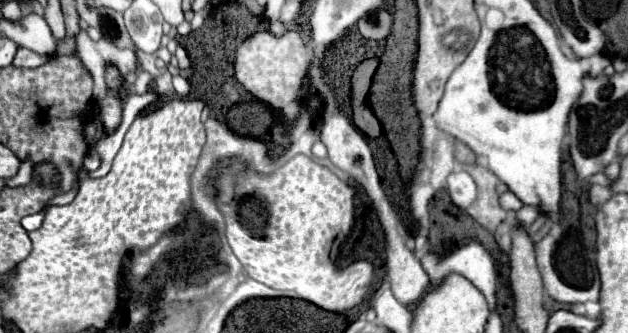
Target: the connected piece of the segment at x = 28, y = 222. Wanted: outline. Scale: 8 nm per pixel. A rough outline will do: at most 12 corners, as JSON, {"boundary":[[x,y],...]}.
{"boundary":[[45,210],[29,214],[21,220],[27,232],[37,230],[43,222]]}

